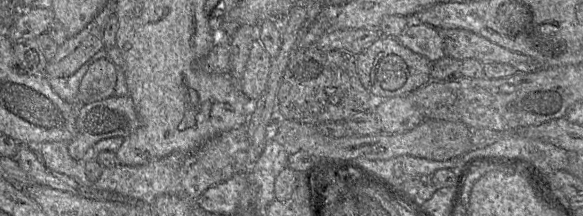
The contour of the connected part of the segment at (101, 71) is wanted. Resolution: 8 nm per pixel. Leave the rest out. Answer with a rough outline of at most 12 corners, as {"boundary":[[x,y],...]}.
{"boundary":[[109,59],[91,64],[77,101],[114,96],[116,67]]}

